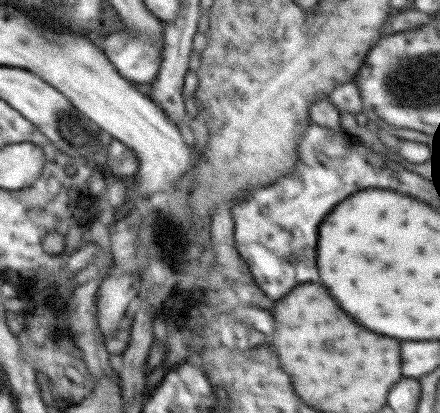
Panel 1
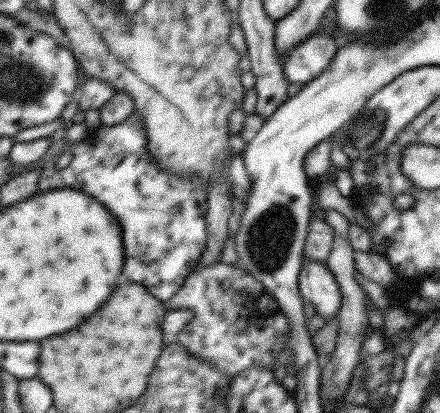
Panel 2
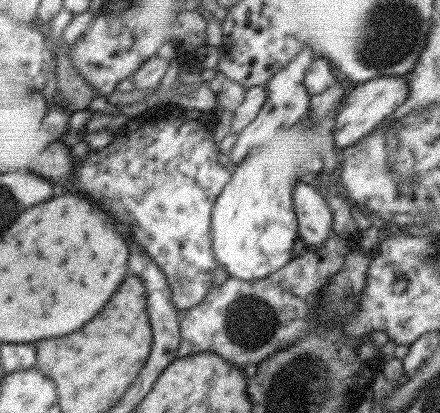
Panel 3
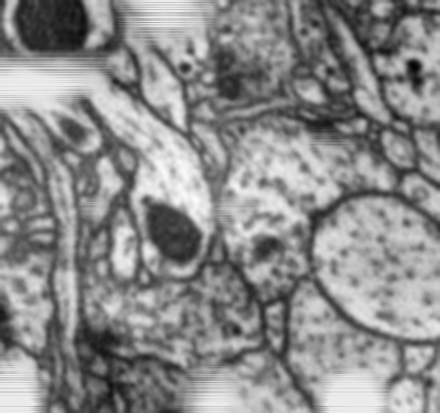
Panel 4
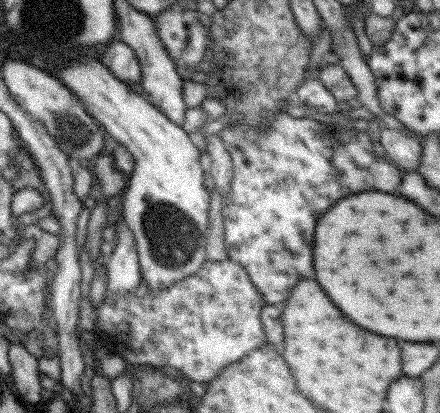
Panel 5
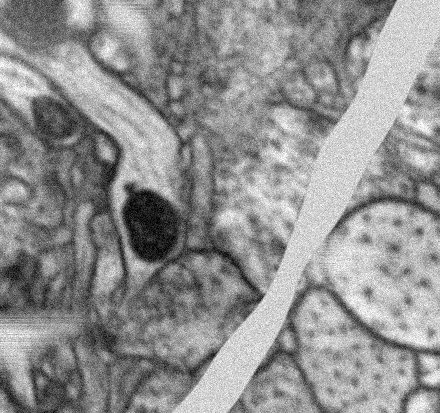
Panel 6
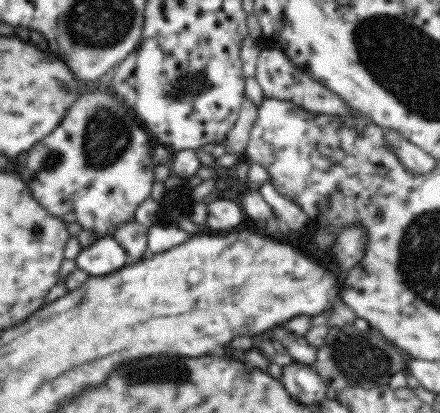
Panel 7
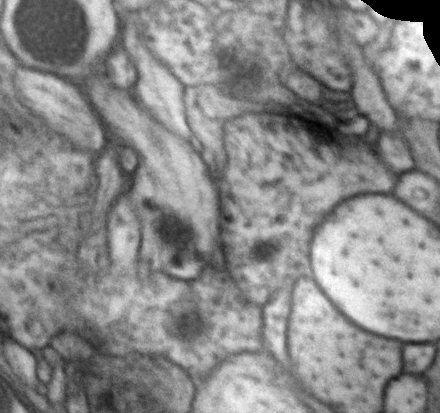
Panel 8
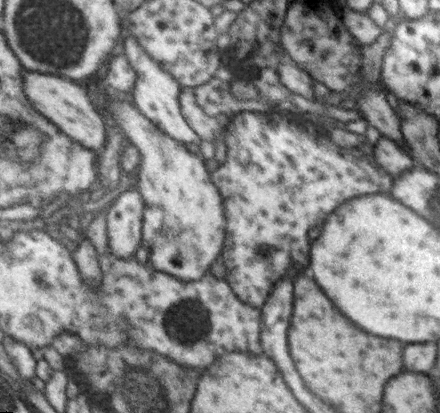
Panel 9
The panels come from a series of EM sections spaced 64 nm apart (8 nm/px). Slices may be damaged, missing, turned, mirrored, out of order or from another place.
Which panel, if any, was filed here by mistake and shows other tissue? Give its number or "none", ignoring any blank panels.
7

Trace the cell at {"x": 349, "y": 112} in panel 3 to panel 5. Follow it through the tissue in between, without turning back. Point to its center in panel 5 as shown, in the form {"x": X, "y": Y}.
{"x": 43, "y": 95}

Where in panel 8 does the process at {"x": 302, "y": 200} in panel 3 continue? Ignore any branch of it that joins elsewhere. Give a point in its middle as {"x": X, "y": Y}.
{"x": 123, "y": 232}

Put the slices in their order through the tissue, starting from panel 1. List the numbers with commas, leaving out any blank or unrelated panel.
1, 2, 6, 5, 4, 8, 9, 3

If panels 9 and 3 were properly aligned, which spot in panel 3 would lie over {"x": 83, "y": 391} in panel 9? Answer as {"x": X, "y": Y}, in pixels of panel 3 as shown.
{"x": 356, "y": 391}

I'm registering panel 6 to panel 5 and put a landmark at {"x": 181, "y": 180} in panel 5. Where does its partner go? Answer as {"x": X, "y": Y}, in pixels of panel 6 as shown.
{"x": 164, "y": 170}

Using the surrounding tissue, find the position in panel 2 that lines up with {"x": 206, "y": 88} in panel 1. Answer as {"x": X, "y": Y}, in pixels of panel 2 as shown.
{"x": 233, "y": 88}

